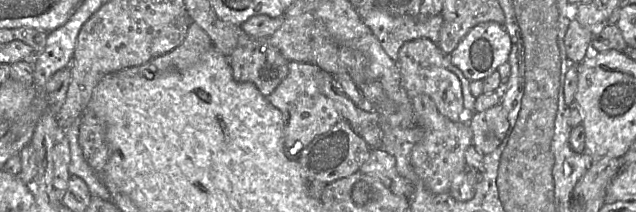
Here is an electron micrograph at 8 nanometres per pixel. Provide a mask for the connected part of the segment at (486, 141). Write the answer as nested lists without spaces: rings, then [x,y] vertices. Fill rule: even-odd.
[[[502,104],[483,112],[474,112],[464,121],[469,123],[473,132],[472,144],[483,155],[494,152],[502,144],[510,126]]]

